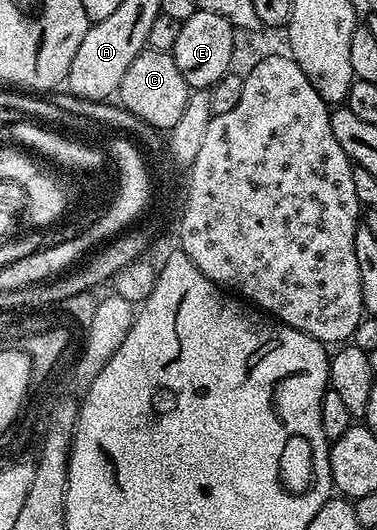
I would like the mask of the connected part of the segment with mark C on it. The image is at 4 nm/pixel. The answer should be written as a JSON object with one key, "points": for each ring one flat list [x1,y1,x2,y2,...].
{"points":[[147,47,128,67,127,74,121,80,118,99,121,106,142,118,153,130,168,131,180,119,191,92,187,81,176,67,173,54]]}

